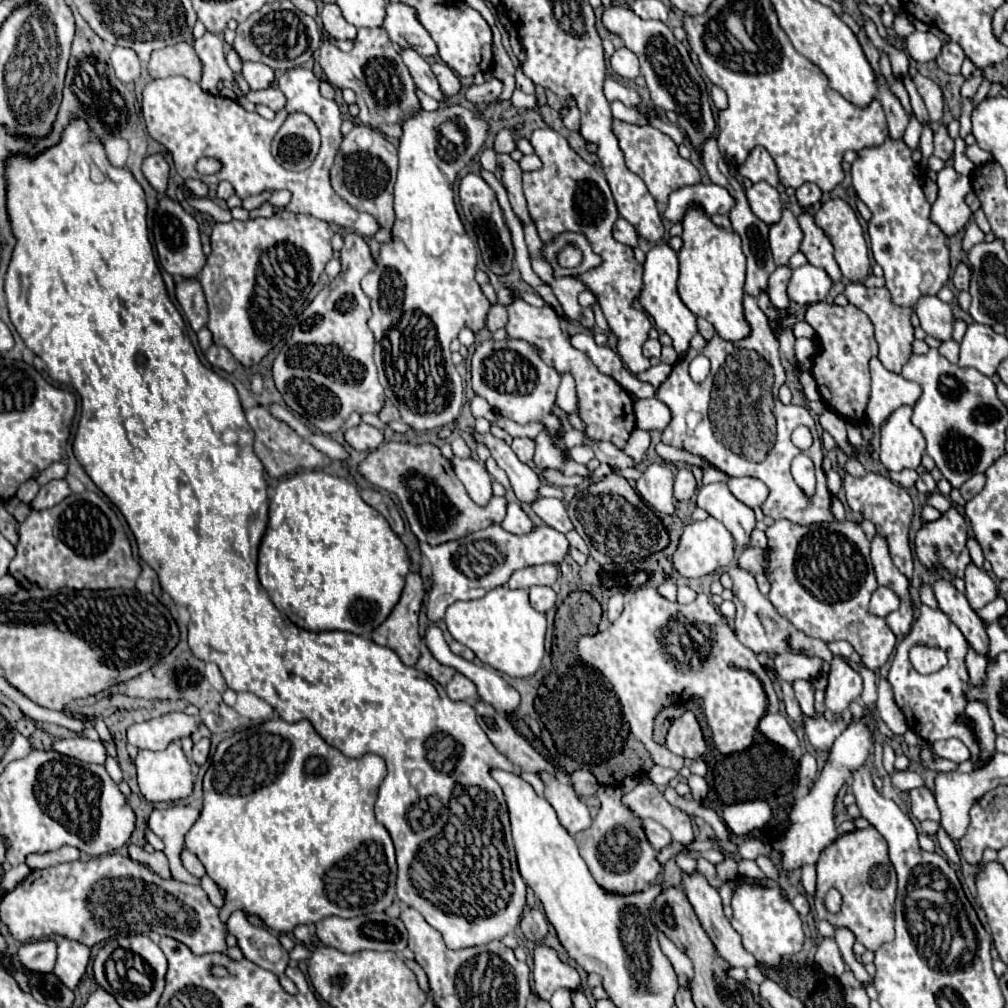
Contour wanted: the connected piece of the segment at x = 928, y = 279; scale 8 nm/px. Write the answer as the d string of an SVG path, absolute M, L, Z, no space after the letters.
M887 137L881 145L863 147L857 151L857 161L851 165L851 179L853 189L857 197L869 207L871 219L869 219L869 241L871 241L871 253L877 265L885 271L887 289L897 305L913 307L921 295L937 295L937 291L947 283L951 273L951 261L949 261L949 247L947 247L947 235L931 221L929 211L931 205L925 201L923 189L921 189L921 169L911 157L911 149L901 139Z

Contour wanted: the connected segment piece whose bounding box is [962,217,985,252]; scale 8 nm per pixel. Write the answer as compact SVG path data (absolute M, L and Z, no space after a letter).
M973 217L970 219L970 222L965 229L964 236L965 237L962 239L962 248L966 252L968 252L976 243L984 241L985 238L985 234L981 232Z

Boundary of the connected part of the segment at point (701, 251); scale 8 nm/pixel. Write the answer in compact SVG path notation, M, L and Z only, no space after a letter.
M691 205L683 215L683 247L679 251L679 297L693 315L705 317L727 341L739 341L749 335L743 317L745 255L737 233L715 225L699 205Z

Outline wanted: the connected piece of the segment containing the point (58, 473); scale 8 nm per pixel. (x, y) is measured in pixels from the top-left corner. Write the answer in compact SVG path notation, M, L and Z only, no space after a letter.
M55 461L55 463L51 463L45 471L41 471L41 475L39 475L39 483L41 485L45 485L45 483L49 483L49 481L53 481L53 479L61 479L61 477L65 477L67 475L67 465L65 463L61 463L61 461Z

